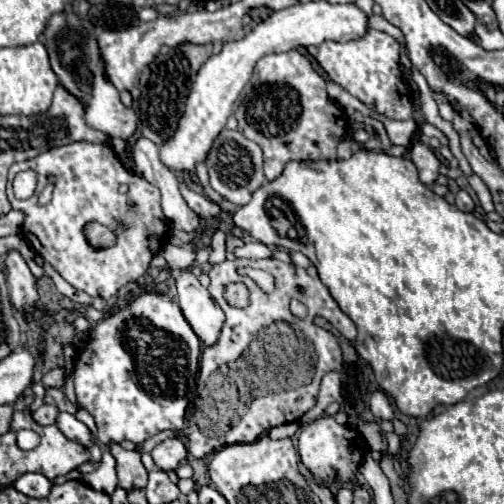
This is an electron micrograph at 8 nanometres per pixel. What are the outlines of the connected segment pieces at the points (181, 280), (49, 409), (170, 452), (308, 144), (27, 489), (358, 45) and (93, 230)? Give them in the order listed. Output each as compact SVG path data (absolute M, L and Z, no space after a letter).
M190 269L178 275L176 287L178 305L184 319L204 345L214 345L224 325L224 311L218 307L218 303L214 303L208 289L200 285L198 277Z
M42 405L32 417L36 419L36 423L42 423L42 425L52 425L56 423L56 417L58 417L58 407L56 405Z
M166 439L160 445L156 445L152 449L152 459L156 463L156 467L160 467L162 471L172 471L176 469L184 459L186 459L188 451L184 447L184 443L180 439Z
M294 49L266 55L254 65L250 81L234 103L234 117L238 121L238 131L260 145L264 153L266 179L276 179L290 159L334 159L336 145L346 135L344 111L334 101L330 101L326 93L326 81L314 71L310 59Z
M26 473L26 475L22 475L22 477L14 483L14 487L16 487L20 493L28 495L28 497L46 497L46 495L50 493L52 483L50 483L44 475L40 475L40 473Z
M368 29L366 37L358 41L350 41L350 43L324 41L318 47L316 61L334 83L342 85L350 95L358 97L368 109L388 119L410 119L412 101L410 101L410 91L402 79L398 51L400 45L396 43L396 39L392 39L382 31Z
M92 223L86 229L86 235L96 247L110 247L110 243L114 243L114 233L108 227L102 227L100 223Z

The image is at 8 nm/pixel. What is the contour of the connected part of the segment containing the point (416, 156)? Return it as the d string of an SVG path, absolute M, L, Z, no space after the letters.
M422 141L412 143L410 159L418 167L420 181L424 185L432 185L438 179L438 175L440 175L440 161L438 161L438 157L434 155L434 151L428 145L424 145Z

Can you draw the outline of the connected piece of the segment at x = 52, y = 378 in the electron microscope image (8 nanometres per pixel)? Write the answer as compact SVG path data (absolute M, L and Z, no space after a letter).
M56 367L56 369L48 371L48 373L42 377L42 383L44 383L46 387L62 389L62 387L64 387L64 369L62 369L62 367Z

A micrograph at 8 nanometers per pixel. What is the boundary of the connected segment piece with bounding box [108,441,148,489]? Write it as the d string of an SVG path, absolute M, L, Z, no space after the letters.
M108 443L110 453L116 459L116 473L118 473L118 485L122 489L132 489L132 487L144 487L146 485L146 475L148 471L144 469L140 461L140 451L126 451L118 443Z

